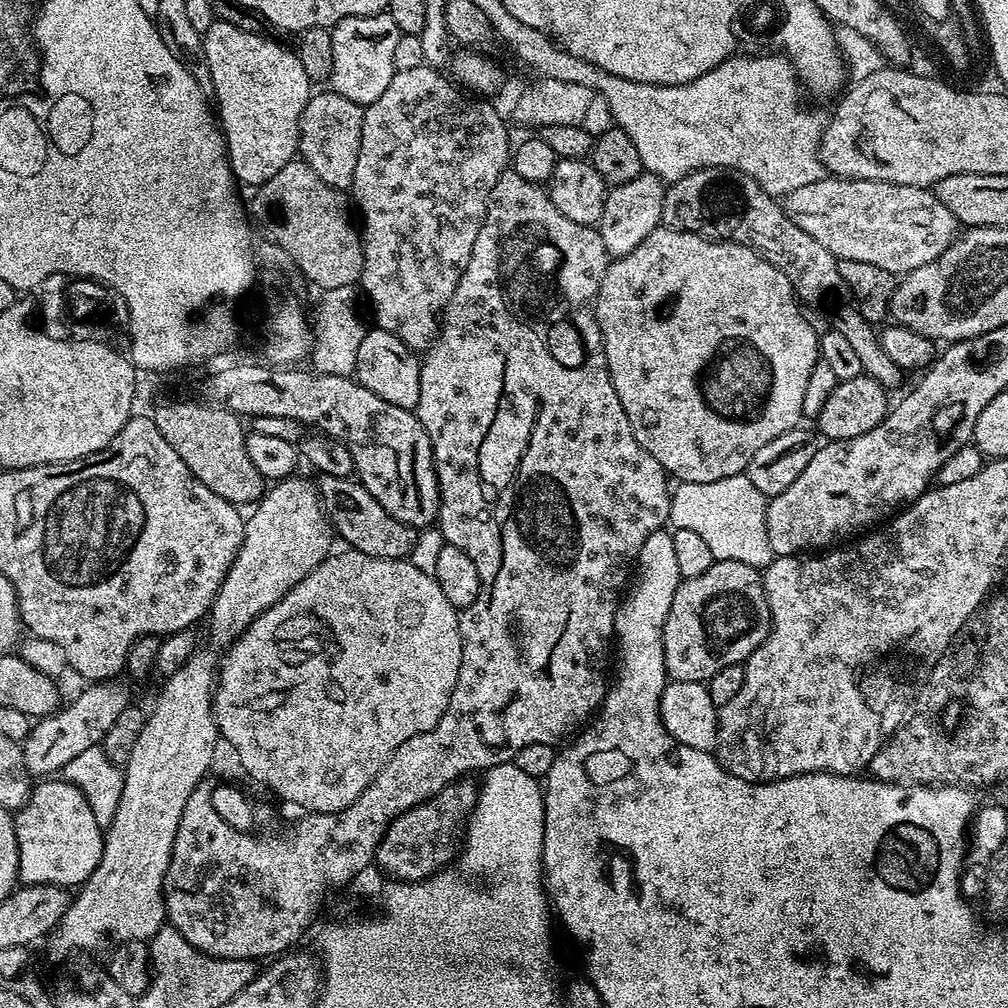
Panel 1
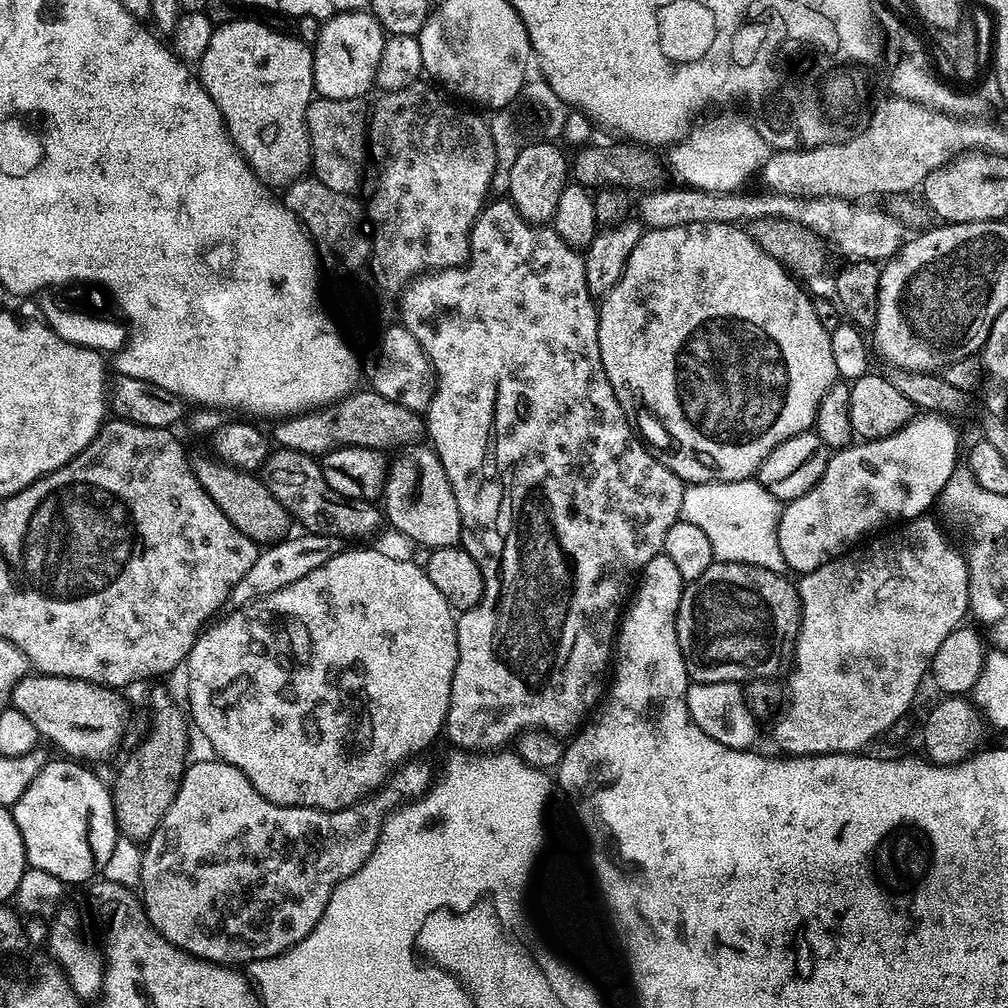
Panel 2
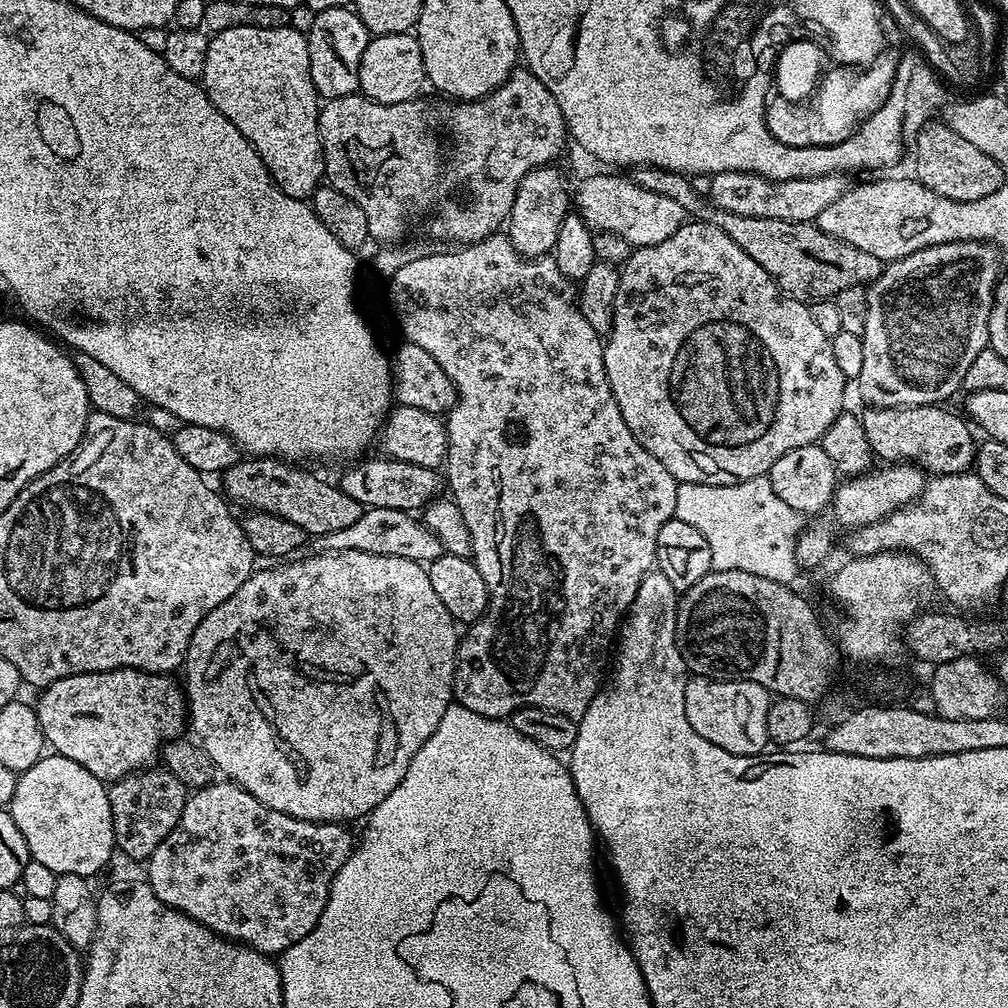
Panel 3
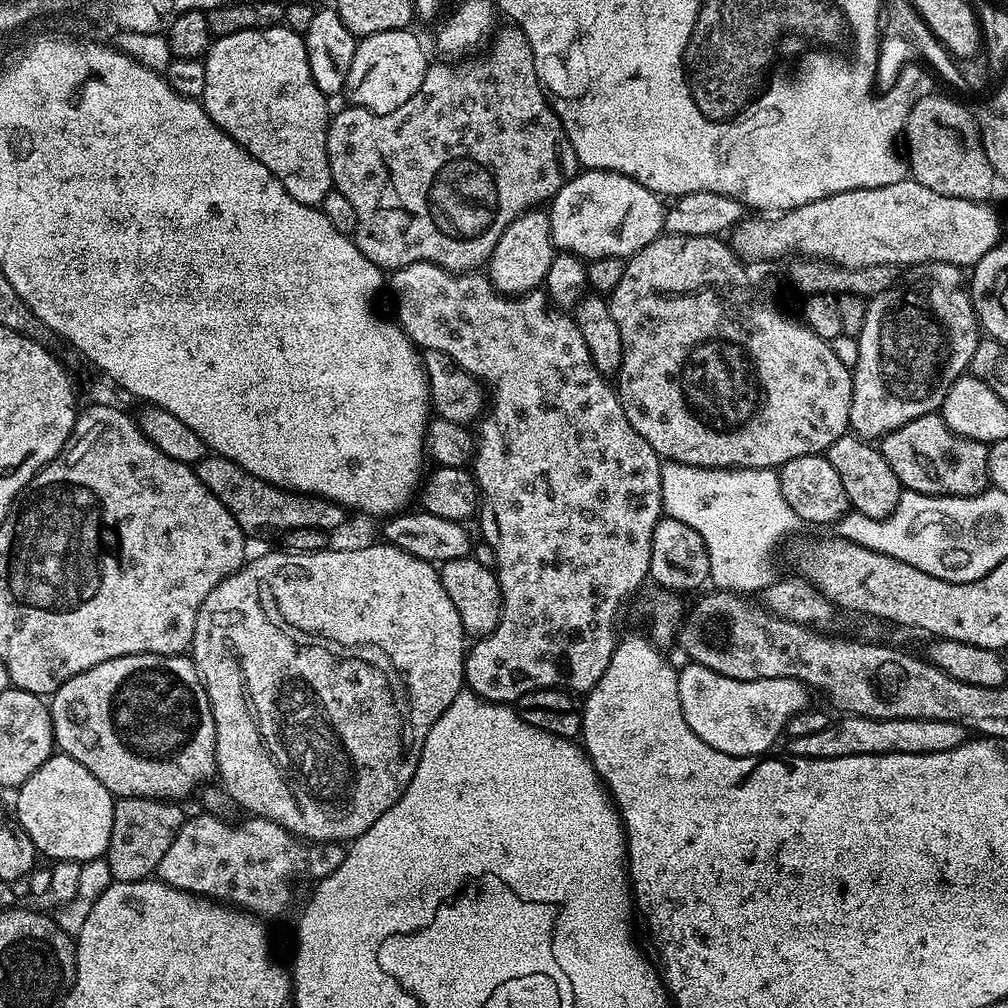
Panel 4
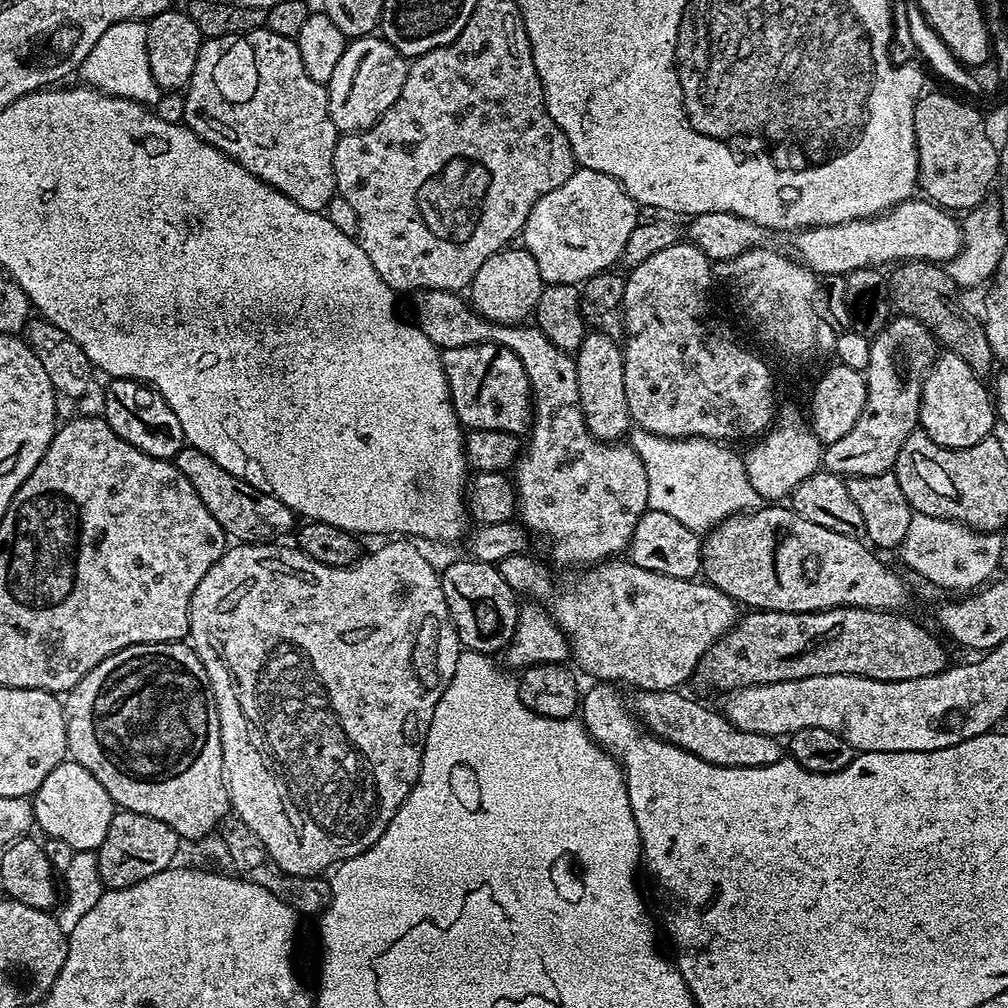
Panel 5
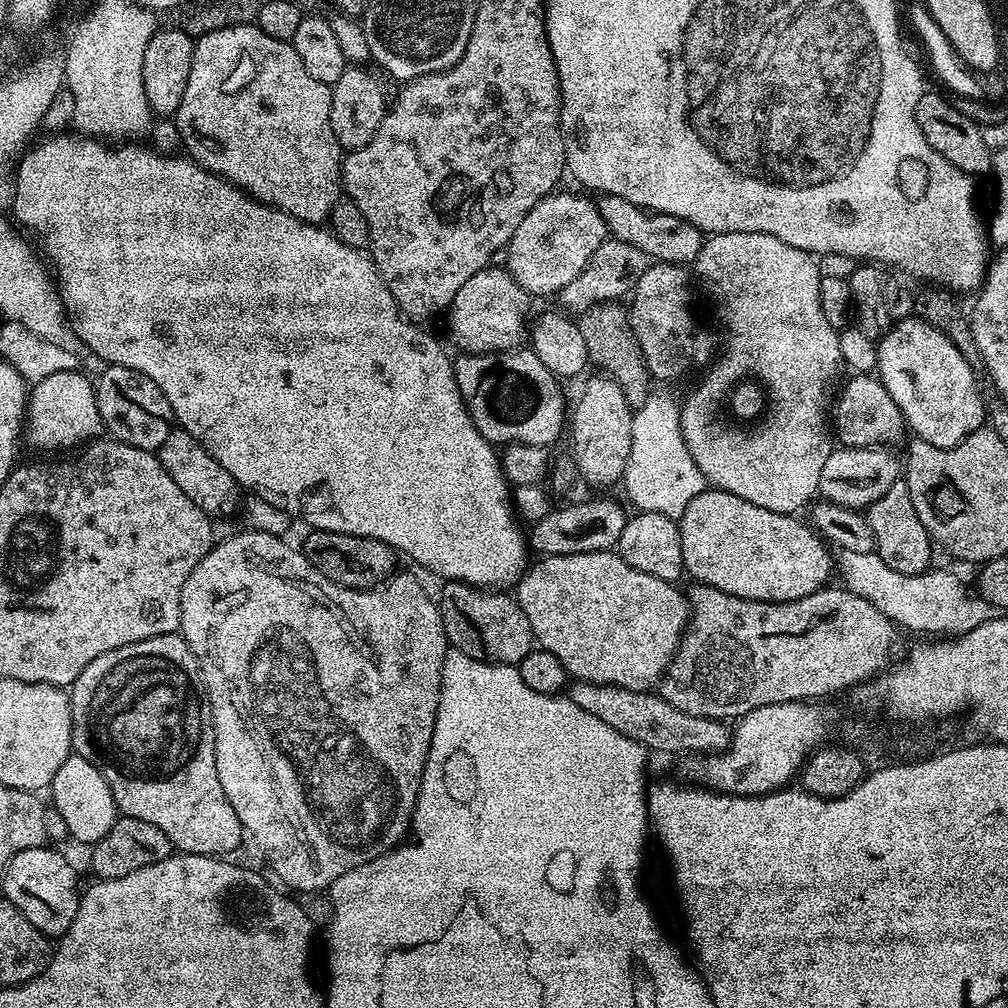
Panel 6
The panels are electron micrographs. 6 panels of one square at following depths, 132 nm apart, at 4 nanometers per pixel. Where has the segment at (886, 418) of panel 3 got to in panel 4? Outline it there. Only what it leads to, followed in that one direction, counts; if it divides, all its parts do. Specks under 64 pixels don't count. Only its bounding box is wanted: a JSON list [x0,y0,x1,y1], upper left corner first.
[878,412,990,496]

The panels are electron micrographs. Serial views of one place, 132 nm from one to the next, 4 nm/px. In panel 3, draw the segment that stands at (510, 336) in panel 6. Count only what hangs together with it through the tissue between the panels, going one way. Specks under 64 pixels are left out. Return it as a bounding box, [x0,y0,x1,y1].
[506,166,570,258]

